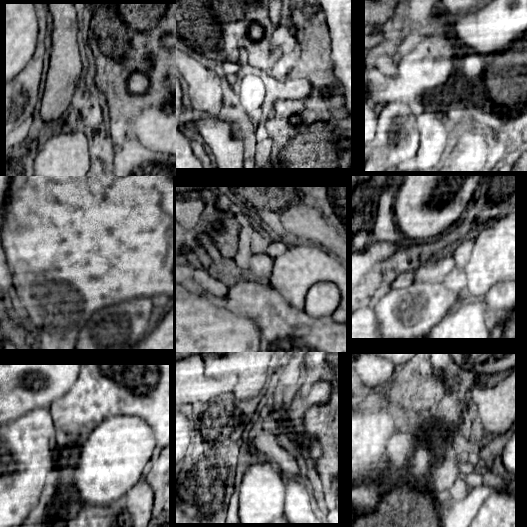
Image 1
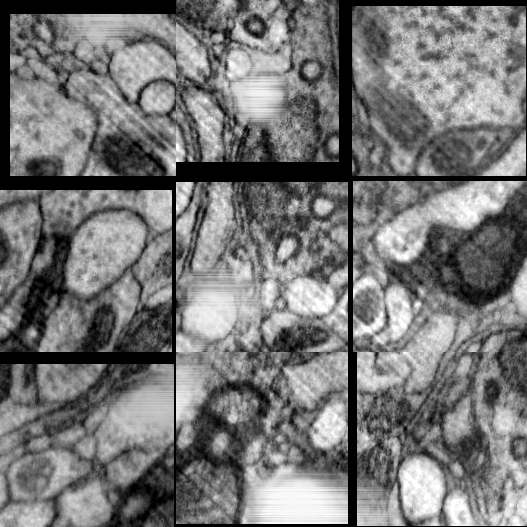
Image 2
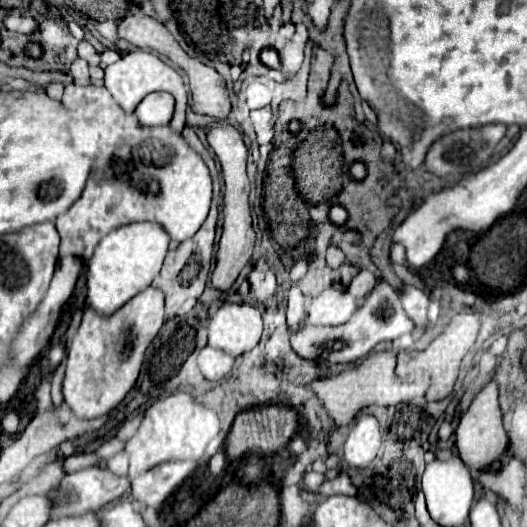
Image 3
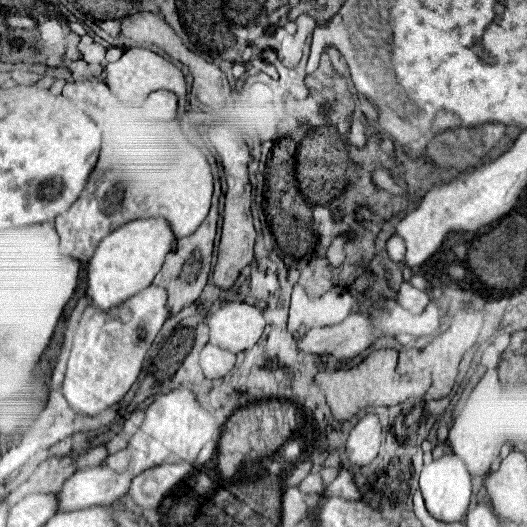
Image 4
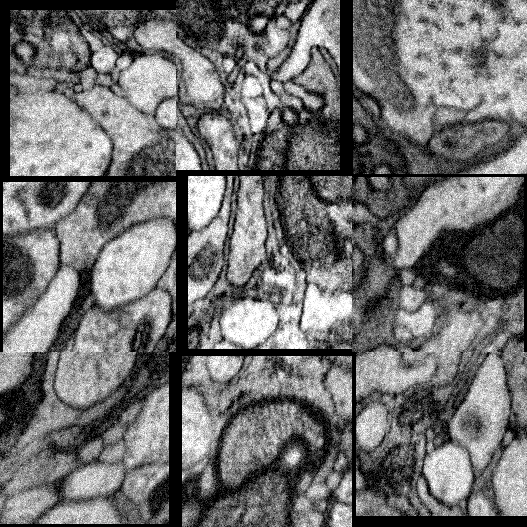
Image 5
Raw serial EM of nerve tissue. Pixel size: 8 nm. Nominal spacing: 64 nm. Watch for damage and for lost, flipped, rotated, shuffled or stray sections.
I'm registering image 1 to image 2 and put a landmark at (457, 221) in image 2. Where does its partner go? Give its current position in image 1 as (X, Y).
(483, 40)

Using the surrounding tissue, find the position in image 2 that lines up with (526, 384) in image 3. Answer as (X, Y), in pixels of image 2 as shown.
(506, 381)

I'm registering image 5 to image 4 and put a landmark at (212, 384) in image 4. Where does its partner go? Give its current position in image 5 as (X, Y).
(218, 388)

